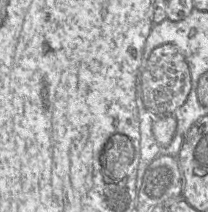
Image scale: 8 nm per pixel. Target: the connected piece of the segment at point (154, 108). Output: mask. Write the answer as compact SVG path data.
M171 43L162 44L151 52L141 81L143 103L155 117L173 115L186 102L191 91L190 68L178 47Z

